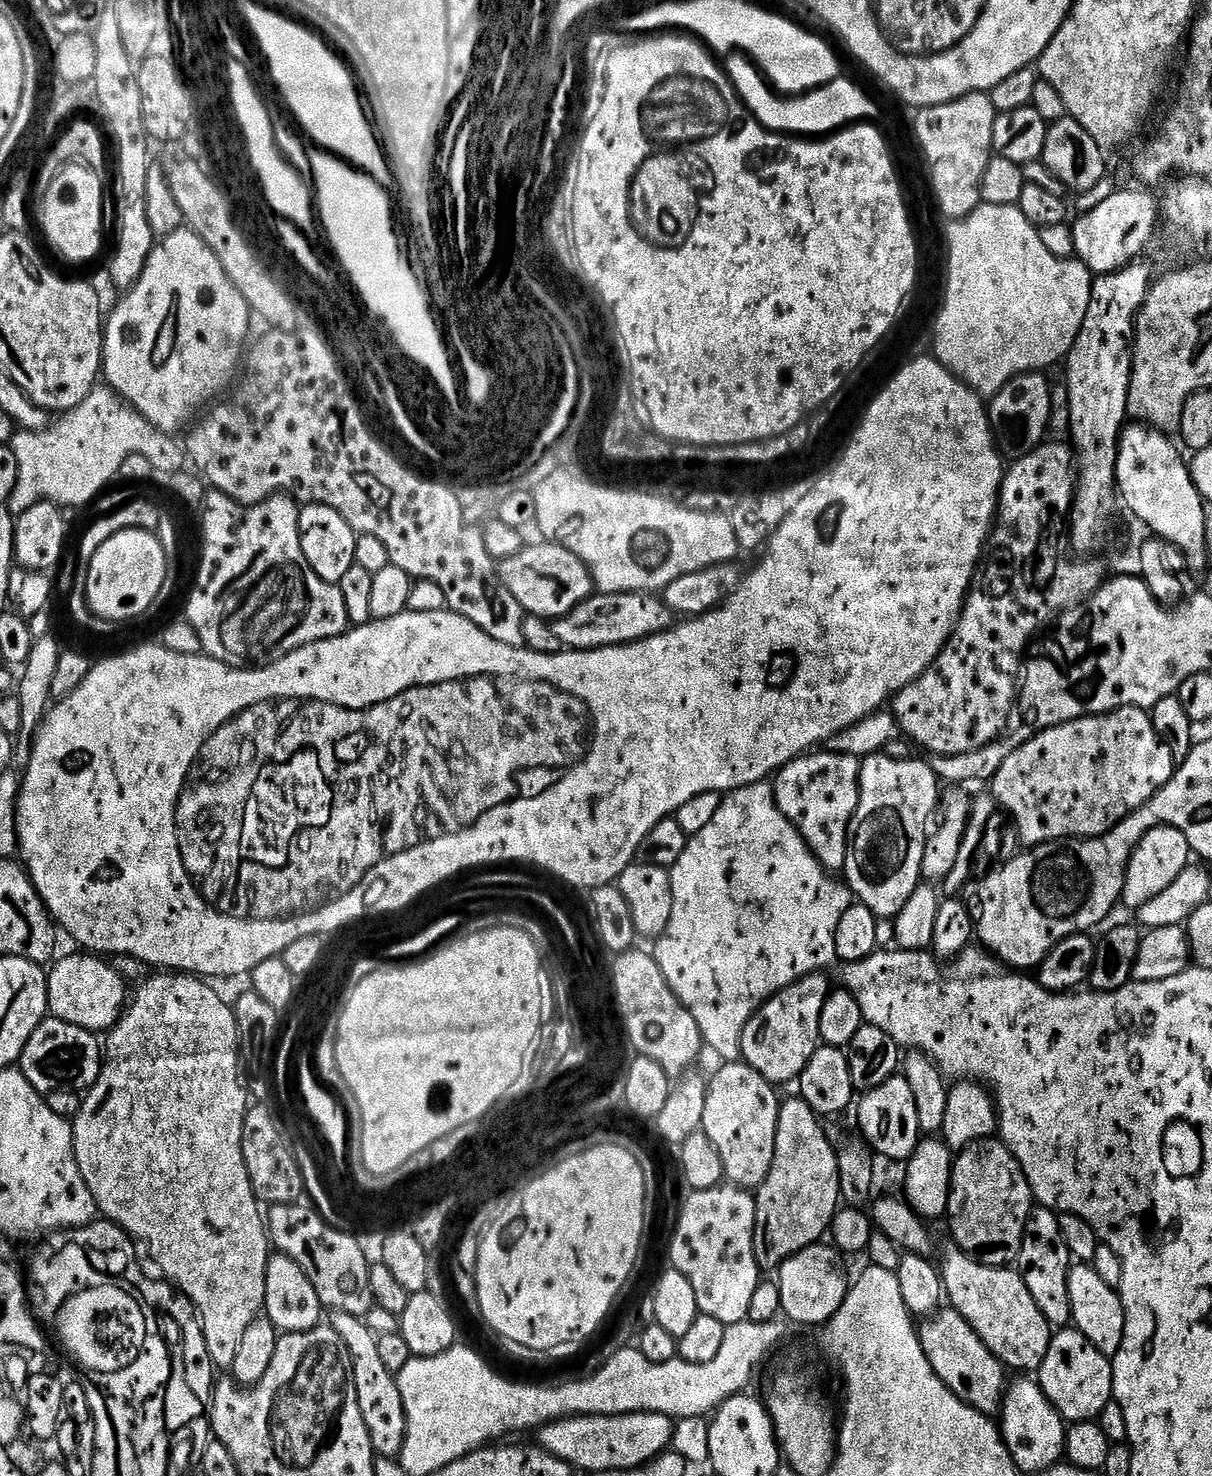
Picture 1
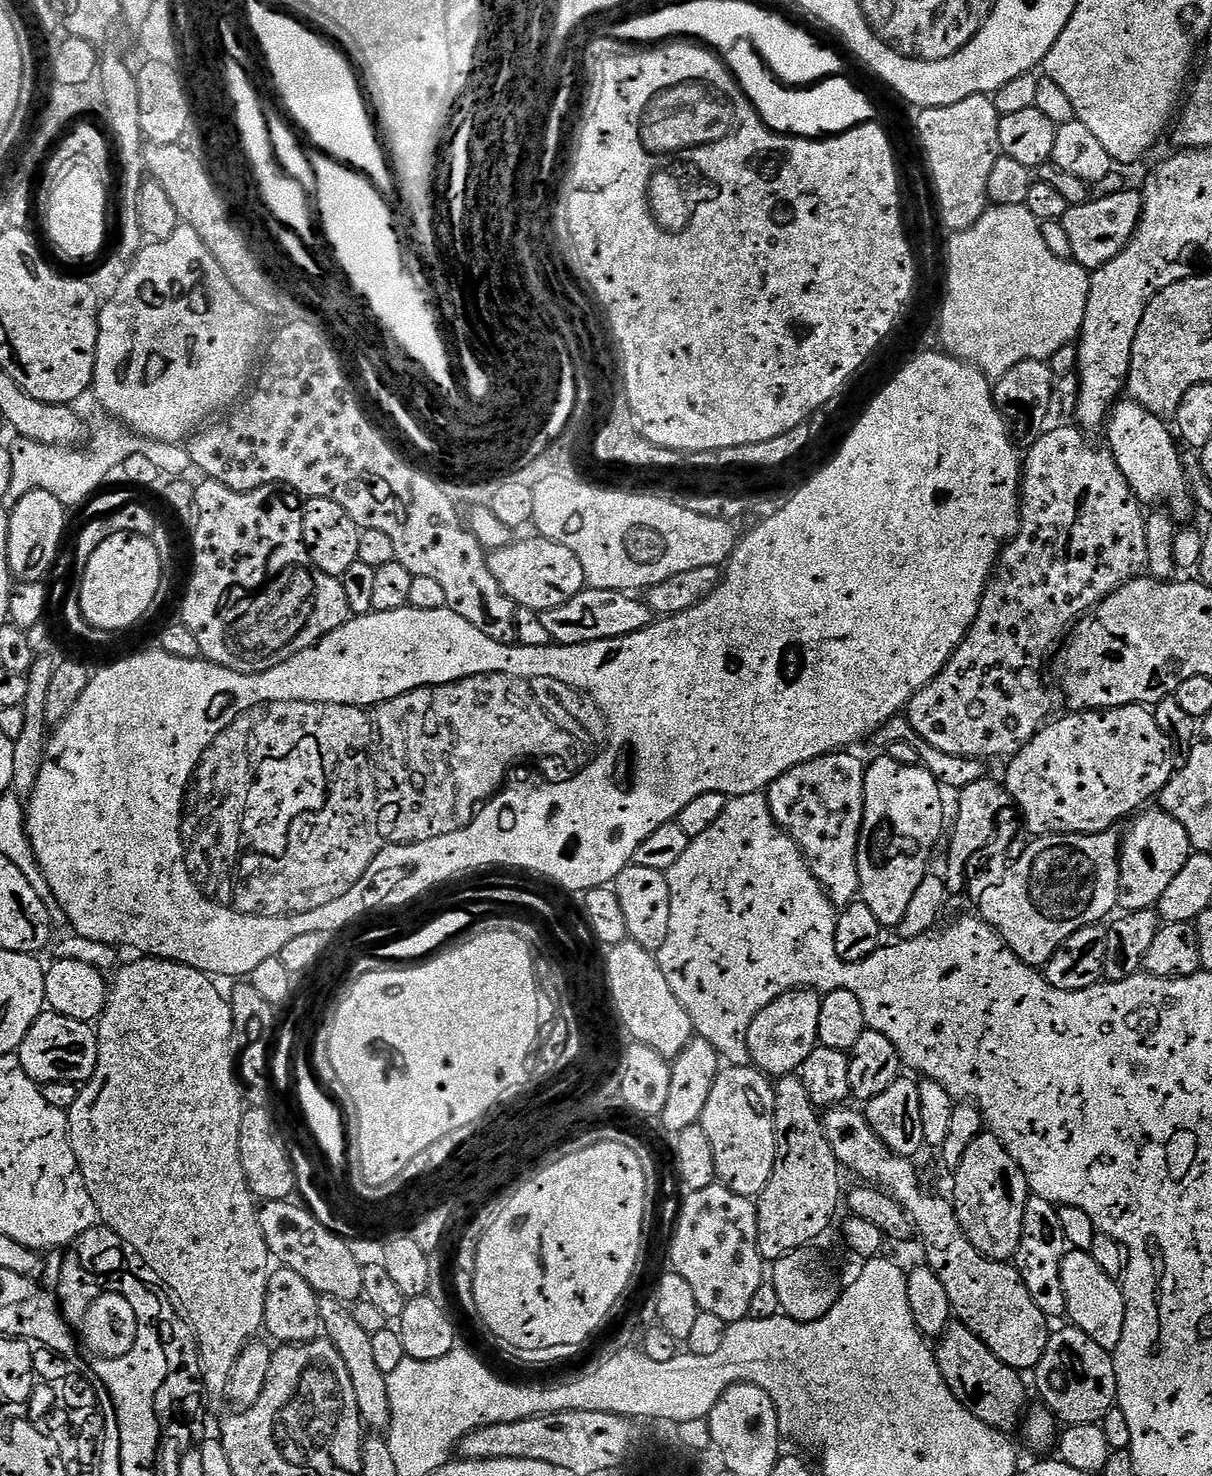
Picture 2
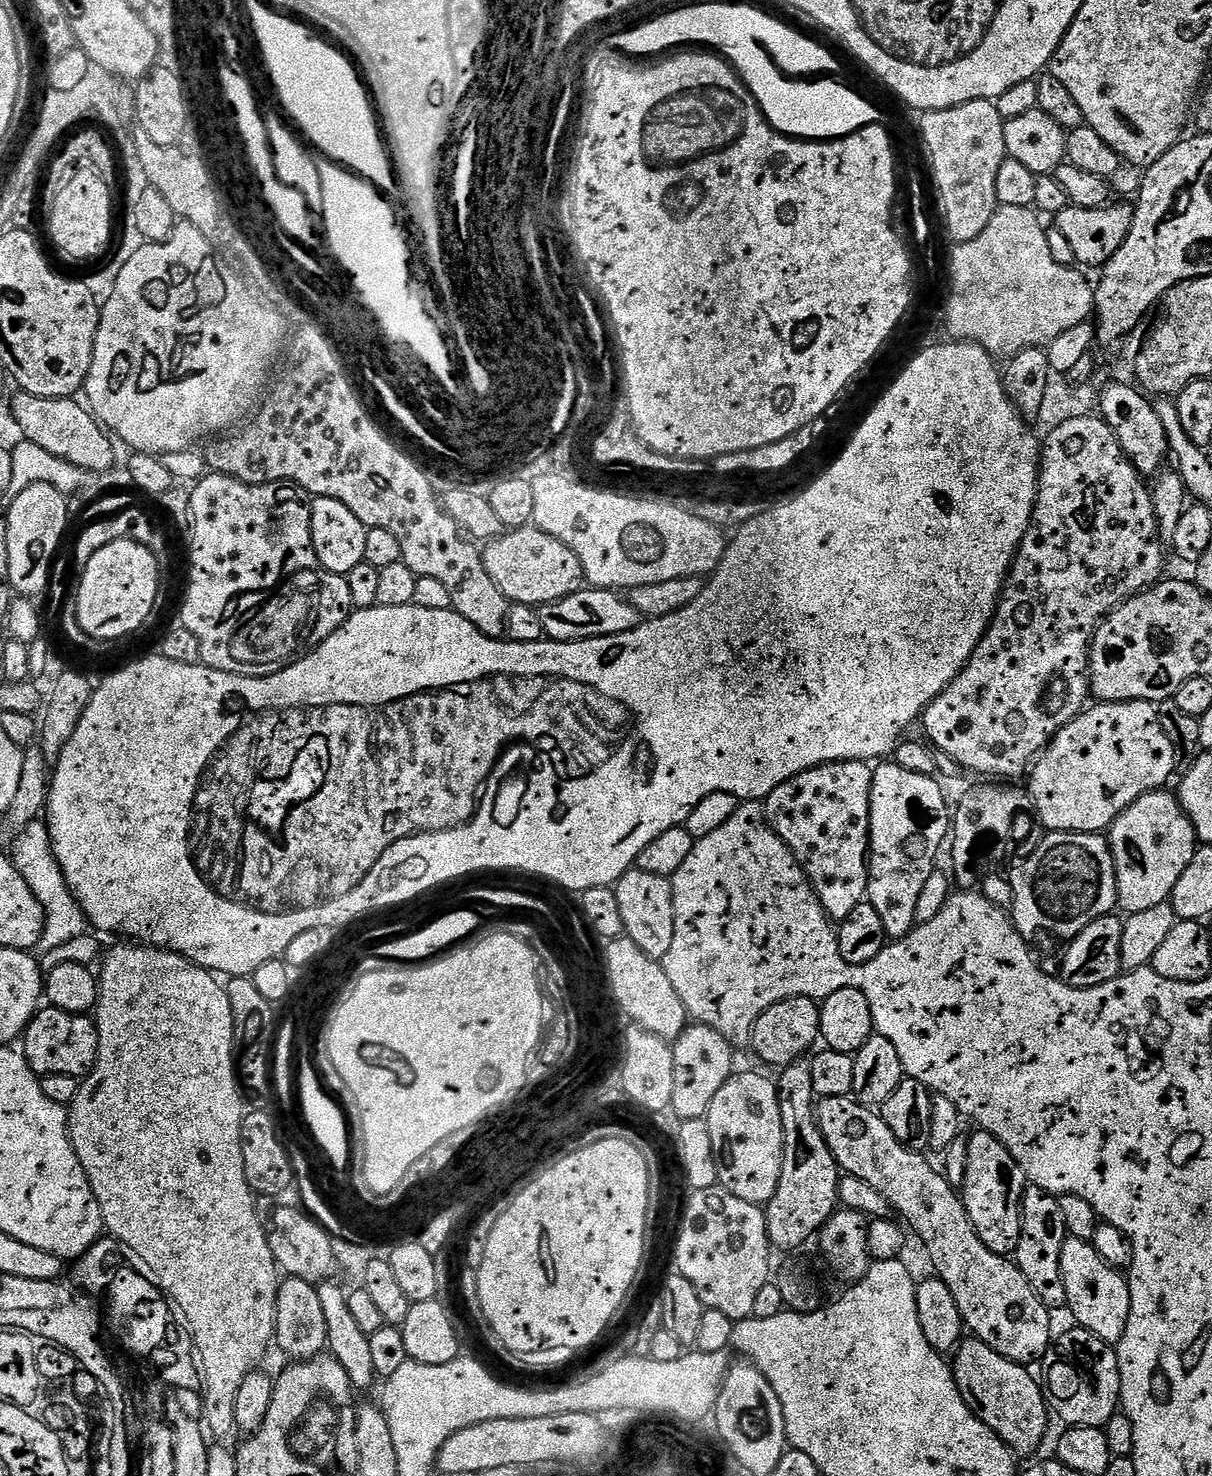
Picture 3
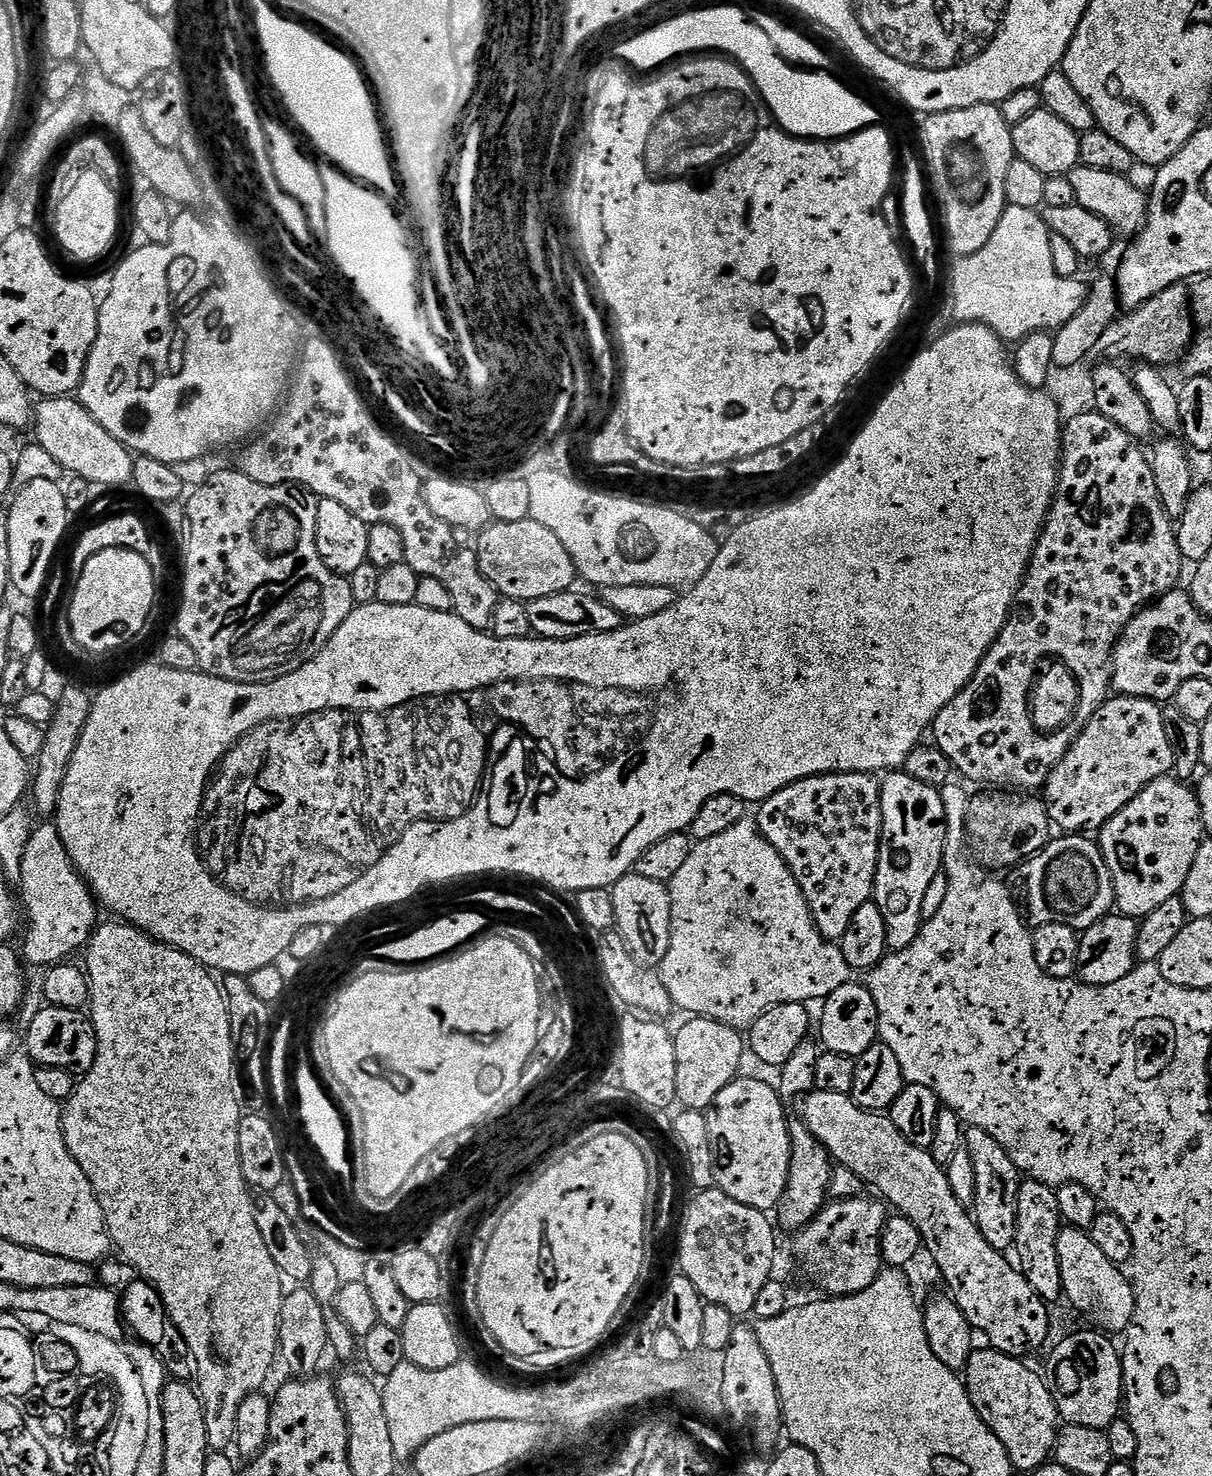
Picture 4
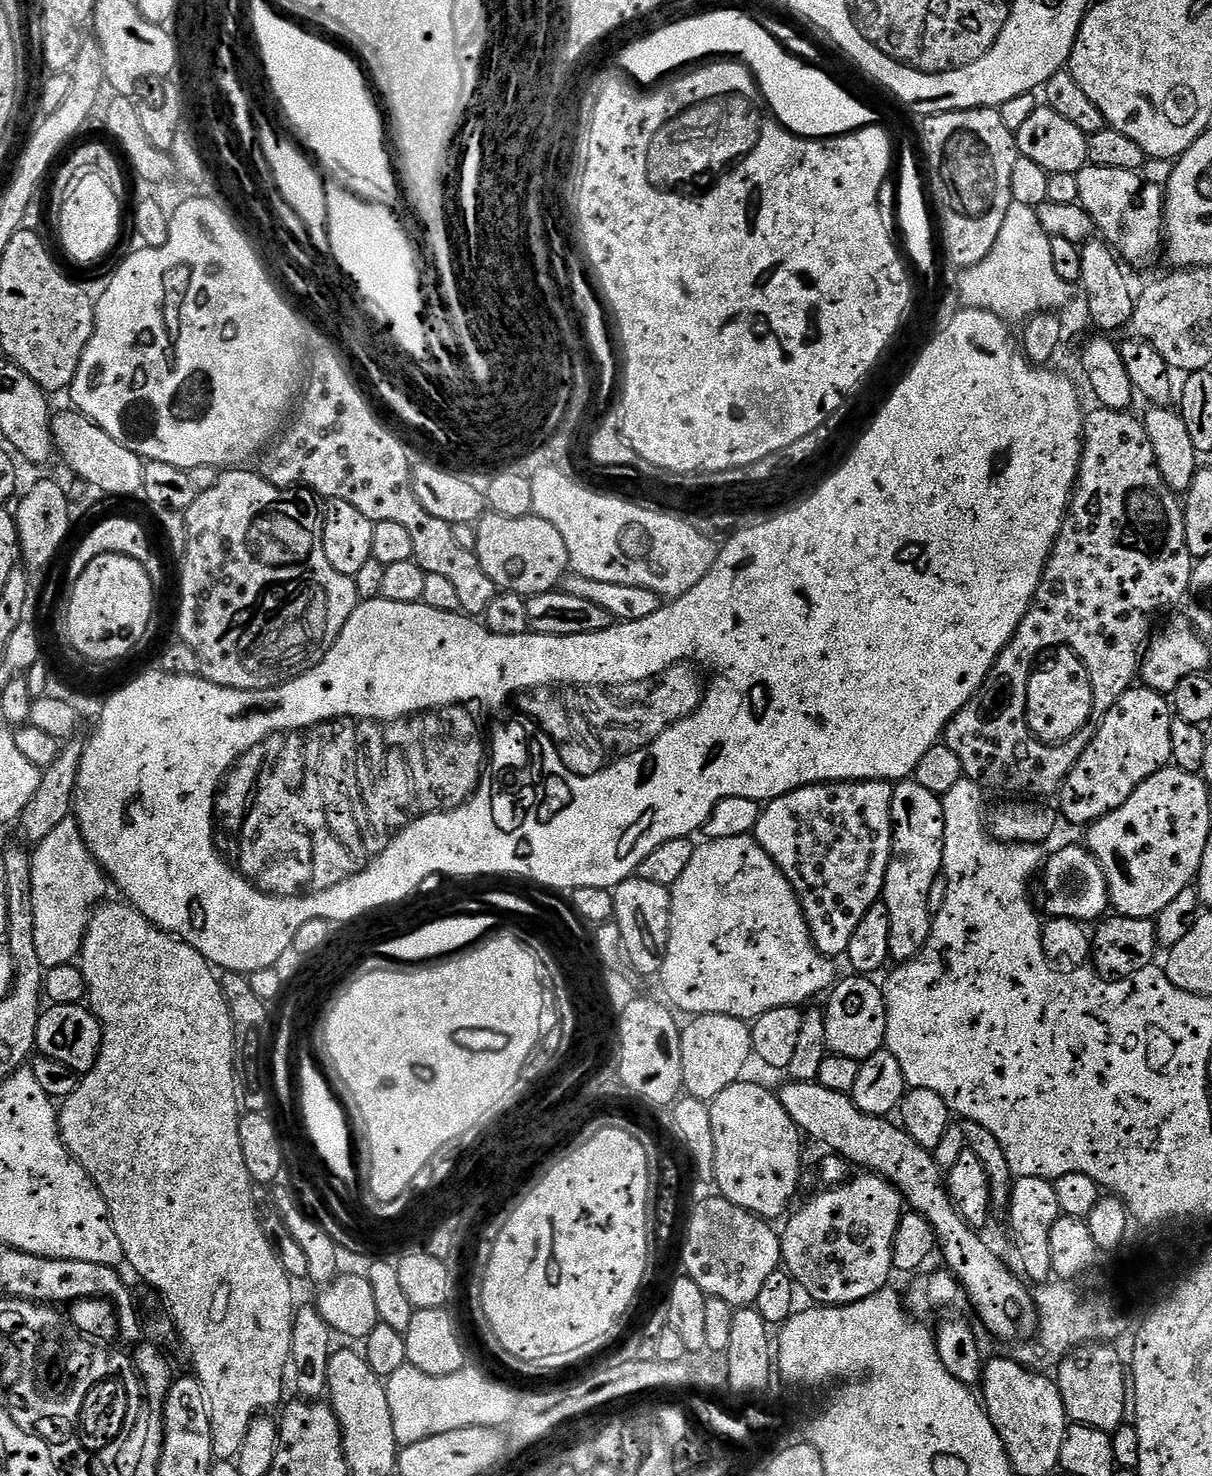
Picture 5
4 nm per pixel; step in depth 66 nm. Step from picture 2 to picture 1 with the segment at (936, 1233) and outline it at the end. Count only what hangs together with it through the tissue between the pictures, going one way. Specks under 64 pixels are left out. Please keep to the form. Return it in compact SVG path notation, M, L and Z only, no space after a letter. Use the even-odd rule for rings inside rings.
M955 1242L945 1246L944 1264L939 1269L947 1303L952 1303L951 1311L957 1312L976 1331L1000 1363L1009 1369L1021 1368L1024 1374L1039 1373L1046 1350L1050 1350L1054 1329L1042 1310L1038 1310L1038 1302L1030 1298L1030 1290L1026 1290L1019 1271L1008 1266L986 1266L966 1256Z

